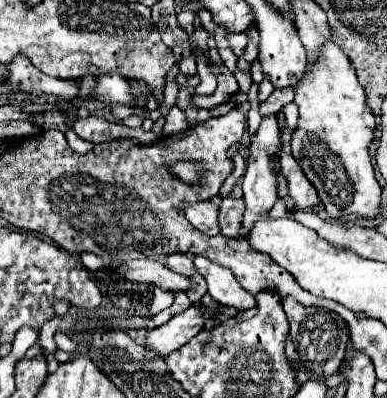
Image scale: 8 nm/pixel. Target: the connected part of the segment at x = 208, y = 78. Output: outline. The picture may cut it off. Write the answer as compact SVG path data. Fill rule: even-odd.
M193 43L191 47L193 47L195 55L197 55L197 75L201 77L201 81L199 81L201 85L195 87L195 93L197 93L197 95L209 95L209 93L215 91L215 87L217 87L217 79L215 79L215 75L207 69L207 59L199 53L199 49L195 47L195 43Z

